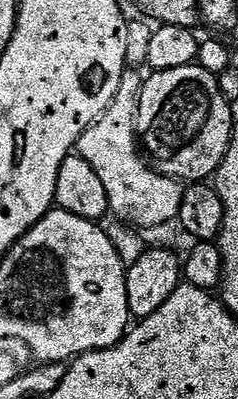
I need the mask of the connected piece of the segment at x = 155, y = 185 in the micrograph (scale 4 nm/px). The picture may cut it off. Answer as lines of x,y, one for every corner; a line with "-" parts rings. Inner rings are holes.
135,69
124,70
117,97
107,112
92,127
85,129
78,141
77,153
89,161
89,165
93,165
93,173
101,177
101,185
105,185
105,193
109,197
110,214
136,229
144,229
163,227
178,220
184,184
178,179
170,179
168,175
160,175
141,154
135,133
139,90
143,88
144,81
144,76
139,74

